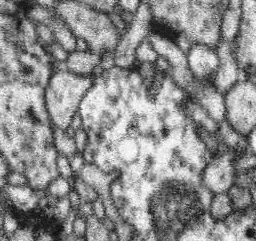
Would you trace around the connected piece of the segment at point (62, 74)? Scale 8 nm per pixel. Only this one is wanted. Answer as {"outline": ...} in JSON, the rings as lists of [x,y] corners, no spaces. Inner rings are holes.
{"outline":[[[65,68],[54,72],[45,85],[45,105],[51,122],[66,132],[79,108],[80,100],[88,92],[88,76],[76,75]]]}

